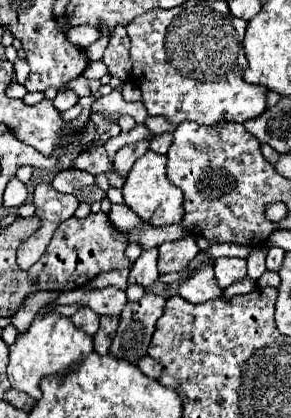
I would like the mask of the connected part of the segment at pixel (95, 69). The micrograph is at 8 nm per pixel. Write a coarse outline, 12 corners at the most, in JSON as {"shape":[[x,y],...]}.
{"shape":[[102,61],[90,62],[83,72],[89,79],[100,80],[107,74]]}

